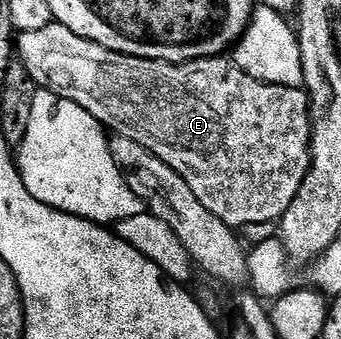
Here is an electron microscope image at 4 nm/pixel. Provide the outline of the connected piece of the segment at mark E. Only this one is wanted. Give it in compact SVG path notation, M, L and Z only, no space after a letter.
M57 22L44 26L44 30L21 33L16 40L16 56L27 68L28 74L35 80L39 89L56 94L60 98L68 98L72 102L84 106L84 110L88 110L88 114L92 114L92 118L99 120L103 128L124 138L132 138L132 142L144 146L144 150L148 150L153 156L160 158L160 162L172 166L172 170L176 170L176 174L180 174L180 178L184 178L184 182L188 182L192 194L196 194L196 198L200 198L200 206L205 206L209 212L216 214L216 218L220 218L220 222L224 222L229 228L241 230L241 228L248 227L249 224L270 224L273 220L274 224L281 221L309 172L311 157L310 100L302 86L265 84L244 74L244 70L240 70L229 59L222 56L205 56L203 60L193 60L183 64L169 64L159 60L125 56L108 50L96 42L88 42L84 38L80 38L80 34L72 34L72 30L68 30L68 26Z

